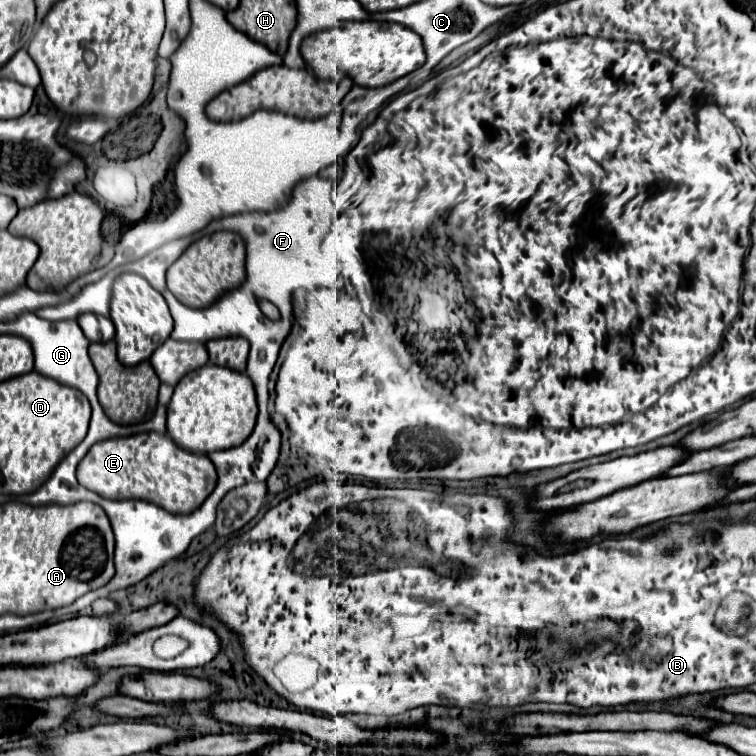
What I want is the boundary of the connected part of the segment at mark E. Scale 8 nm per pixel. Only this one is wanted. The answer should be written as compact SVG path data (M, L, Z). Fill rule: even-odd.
M138 433L98 441L78 463L78 483L106 499L144 499L170 513L192 513L216 487L216 469L208 455L178 447L166 433Z

